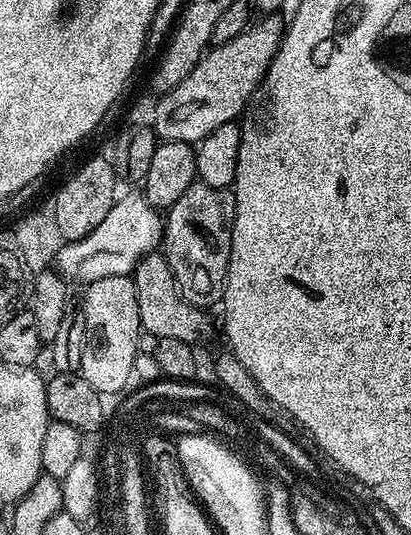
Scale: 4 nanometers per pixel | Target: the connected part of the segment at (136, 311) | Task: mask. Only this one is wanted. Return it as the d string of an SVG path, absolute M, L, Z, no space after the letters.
M131 275L104 276L104 280L96 280L85 287L86 299L80 306L80 313L84 316L86 331L84 332L84 356L80 371L84 380L96 388L96 392L103 396L114 394L122 390L130 382L130 373L134 370L134 361L140 358L138 352L138 336L143 333L140 324L140 308L136 304L136 288Z

